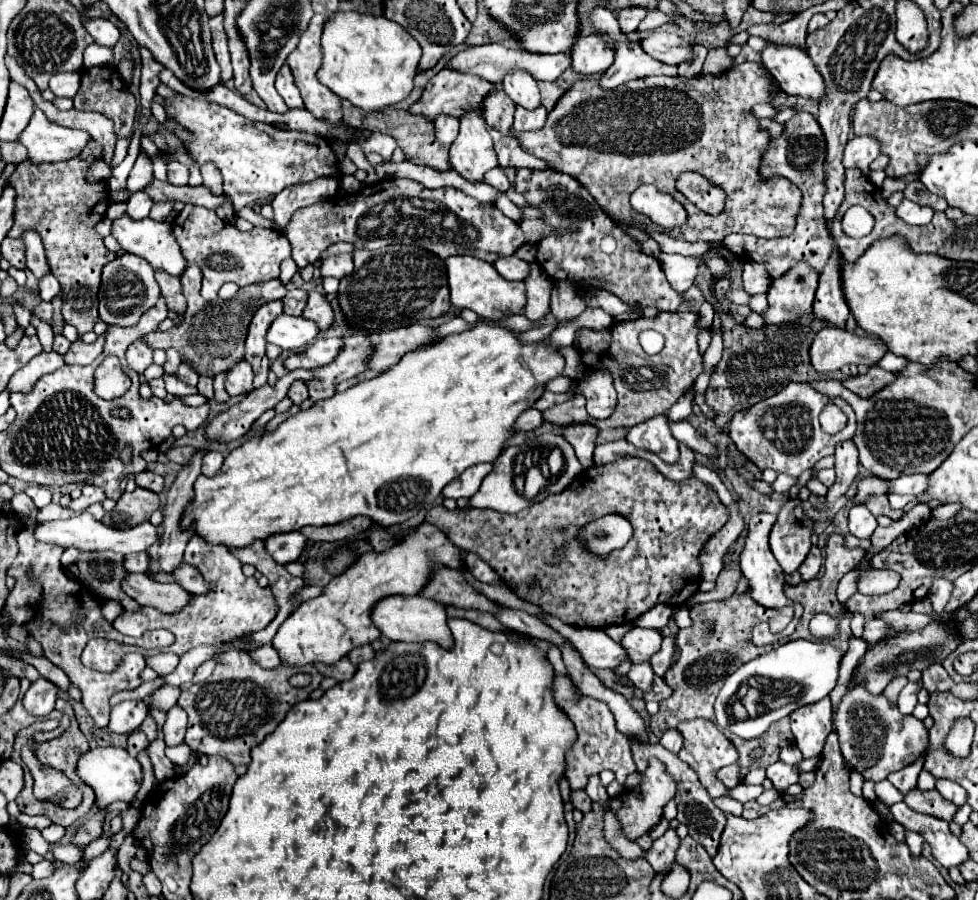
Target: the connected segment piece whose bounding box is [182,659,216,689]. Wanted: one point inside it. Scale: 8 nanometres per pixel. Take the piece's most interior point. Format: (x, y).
(205, 670)

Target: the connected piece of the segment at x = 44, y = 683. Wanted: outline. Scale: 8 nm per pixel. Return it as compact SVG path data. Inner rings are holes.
M38 679L30 685L30 689L24 695L24 707L34 717L46 717L54 711L58 687L50 683L48 679Z

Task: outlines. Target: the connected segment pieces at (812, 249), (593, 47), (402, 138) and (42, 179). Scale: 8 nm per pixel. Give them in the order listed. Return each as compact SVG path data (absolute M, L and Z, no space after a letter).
M796 113L788 123L784 123L784 131L780 137L770 139L768 149L762 155L760 161L760 175L770 177L786 177L802 191L802 205L796 215L796 227L792 235L780 237L780 239L758 239L752 235L734 235L736 243L730 243L730 235L722 241L724 247L734 253L740 261L758 261L766 265L766 271L772 279L778 279L784 275L794 263L806 261L816 271L822 271L826 265L826 259L830 259L830 251L834 245L834 239L826 231L824 215L822 215L822 195L826 193L824 175L822 175L822 163L826 157L826 141L822 139L822 129L818 127L818 121L810 113Z
M588 35L576 41L576 45L572 47L572 69L576 73L582 75L596 75L598 71L606 71L610 67L610 63L614 61L614 47L600 35Z
M344 101L344 121L356 129L368 129L368 131L380 131L386 133L390 137L394 137L398 141L398 147L404 151L406 161L414 163L414 165L426 165L432 167L436 171L448 171L452 169L450 159L448 159L448 145L442 145L436 141L434 137L434 123L432 119L424 117L424 115L412 115L406 109L384 109L380 113L366 113L358 107L354 107L352 103Z
M90 141L78 159L60 163L24 161L10 175L10 185L18 191L18 203L14 227L8 231L8 237L22 237L26 229L40 233L52 275L62 285L62 317L66 323L74 325L80 335L92 331L98 321L102 267L116 257L116 253L106 249L102 237L94 229L108 209L106 183L90 183L86 179L86 171L96 159L102 159L102 145Z

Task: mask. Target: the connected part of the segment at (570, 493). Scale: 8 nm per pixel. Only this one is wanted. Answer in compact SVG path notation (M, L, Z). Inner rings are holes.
M620 457L614 463L594 465L582 471L566 491L548 495L544 501L514 515L478 509L448 511L438 505L426 513L426 521L446 531L450 541L460 549L480 555L520 599L538 605L542 611L560 617L572 627L610 627L632 623L658 603L670 607L684 605L700 585L700 551L708 539L726 525L728 509L720 503L716 491L696 477L676 483L666 479L650 461ZM608 513L626 517L634 527L634 535L620 551L594 555L586 551L576 537L584 525Z

